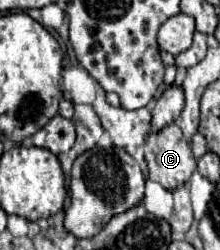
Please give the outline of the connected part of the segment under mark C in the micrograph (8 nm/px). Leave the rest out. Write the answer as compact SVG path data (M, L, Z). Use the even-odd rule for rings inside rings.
M175 123L147 135L145 161L149 165L149 177L165 189L181 187L197 167L191 145Z

